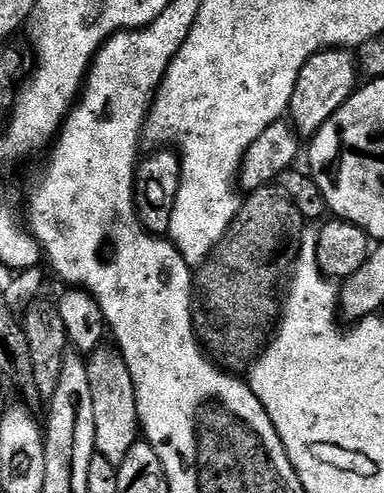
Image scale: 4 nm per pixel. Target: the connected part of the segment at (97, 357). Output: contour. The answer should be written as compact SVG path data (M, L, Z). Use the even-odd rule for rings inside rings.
M111 344L98 346L86 359L86 366L89 388L92 389L93 423L96 425L95 449L105 460L121 463L141 434L133 376L129 376L122 354Z

